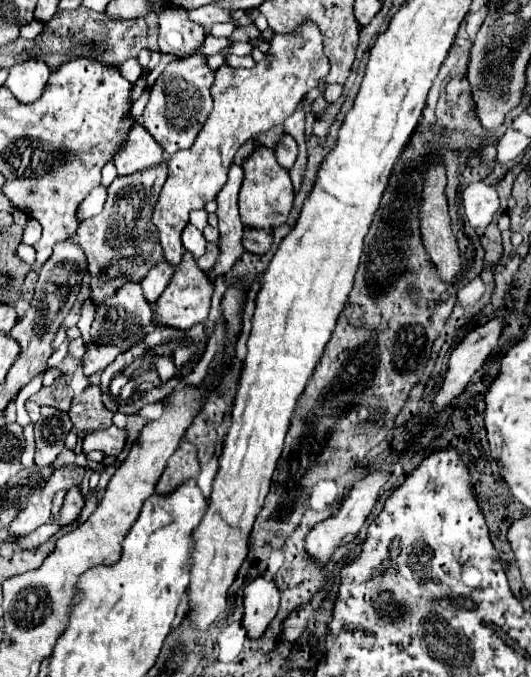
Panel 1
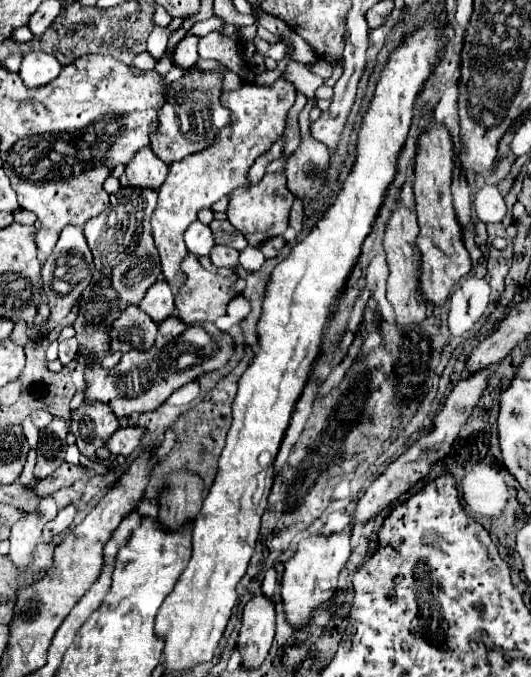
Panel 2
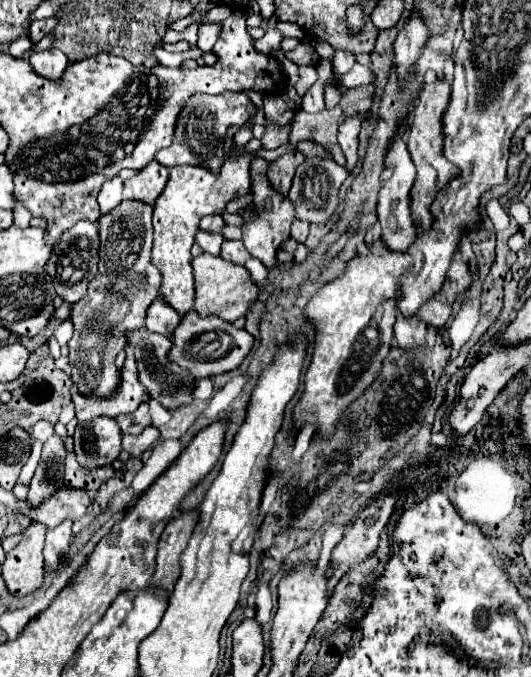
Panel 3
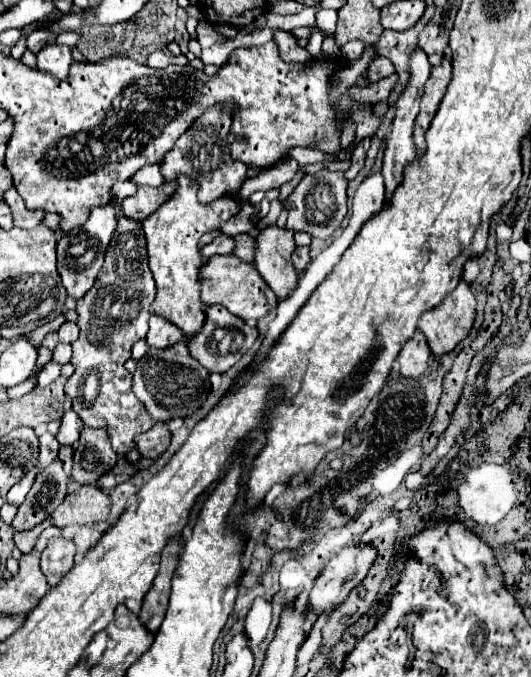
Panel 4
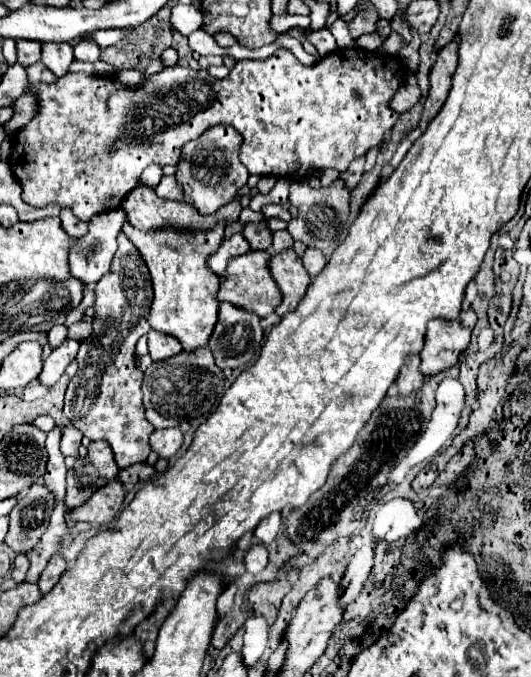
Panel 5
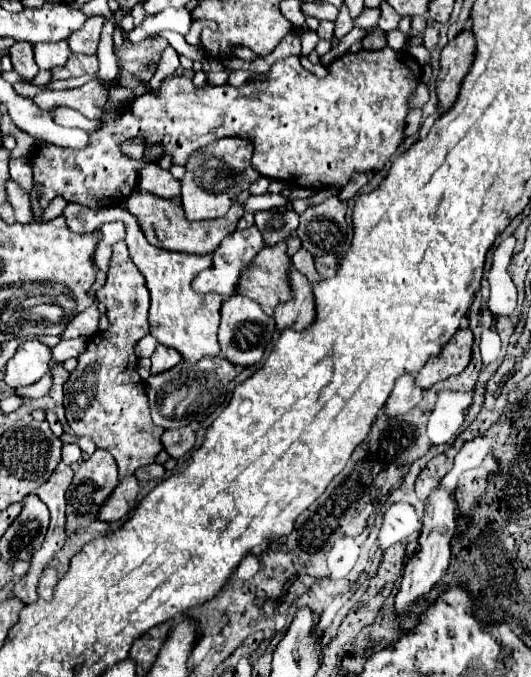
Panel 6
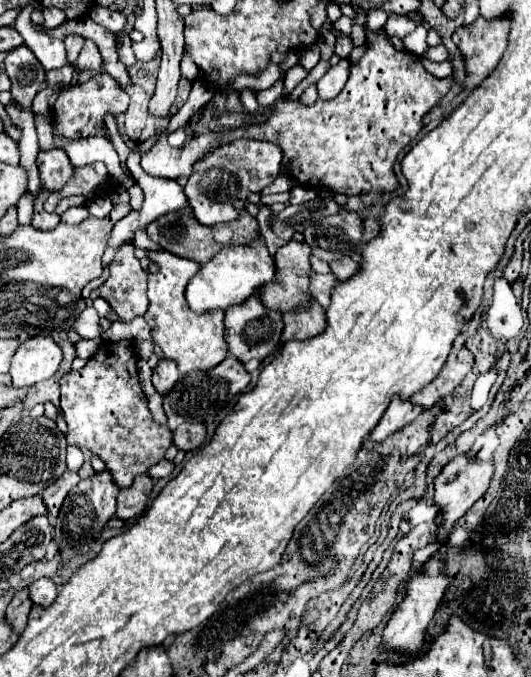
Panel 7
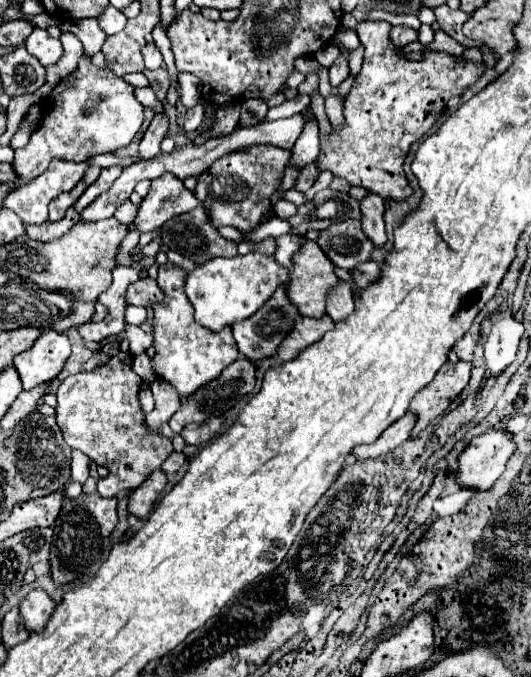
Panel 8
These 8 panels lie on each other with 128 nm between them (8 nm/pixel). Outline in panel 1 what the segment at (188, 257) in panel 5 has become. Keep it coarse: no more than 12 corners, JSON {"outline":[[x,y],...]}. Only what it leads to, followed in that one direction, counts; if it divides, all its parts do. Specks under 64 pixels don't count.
{"outline":[[314,24],[276,34],[252,70],[220,66],[214,112],[170,156],[154,208],[178,266],[188,212],[216,200],[236,152],[330,72]]}

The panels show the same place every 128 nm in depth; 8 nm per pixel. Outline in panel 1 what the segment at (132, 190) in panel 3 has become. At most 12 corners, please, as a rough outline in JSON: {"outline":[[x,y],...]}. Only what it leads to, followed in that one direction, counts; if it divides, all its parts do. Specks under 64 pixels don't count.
{"outline":[[138,124],[114,156],[120,176],[156,168],[164,152]]}

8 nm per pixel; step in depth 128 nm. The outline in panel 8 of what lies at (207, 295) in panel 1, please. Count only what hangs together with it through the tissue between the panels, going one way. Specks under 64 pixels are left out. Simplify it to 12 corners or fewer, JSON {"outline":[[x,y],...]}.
{"outline":[[316,242],[294,256],[288,292],[302,316],[326,314],[340,282]]}

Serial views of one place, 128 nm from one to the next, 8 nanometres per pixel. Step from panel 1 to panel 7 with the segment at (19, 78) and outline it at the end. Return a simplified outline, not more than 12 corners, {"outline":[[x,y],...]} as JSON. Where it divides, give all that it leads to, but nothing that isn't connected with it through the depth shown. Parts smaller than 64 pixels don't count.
{"outline":[[20,12],[14,26],[44,70],[62,68],[62,40],[32,28],[31,13]]}

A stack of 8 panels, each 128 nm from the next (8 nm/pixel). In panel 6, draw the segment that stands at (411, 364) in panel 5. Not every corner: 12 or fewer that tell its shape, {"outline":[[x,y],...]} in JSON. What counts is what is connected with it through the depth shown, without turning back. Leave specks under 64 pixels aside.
{"outline":[[402,376],[384,406],[404,416],[422,400],[412,376]]}

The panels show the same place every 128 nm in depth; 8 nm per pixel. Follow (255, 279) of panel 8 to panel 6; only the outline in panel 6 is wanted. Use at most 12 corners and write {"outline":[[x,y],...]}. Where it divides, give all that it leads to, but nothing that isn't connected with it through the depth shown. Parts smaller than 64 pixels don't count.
{"outline":[[256,226],[218,246],[192,280],[196,294],[234,296],[242,272],[264,248]]}

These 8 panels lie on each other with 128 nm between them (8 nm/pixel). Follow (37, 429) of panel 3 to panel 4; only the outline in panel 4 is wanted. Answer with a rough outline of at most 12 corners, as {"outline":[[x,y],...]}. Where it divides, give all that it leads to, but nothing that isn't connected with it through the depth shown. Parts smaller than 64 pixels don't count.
{"outline":[[52,434],[40,436],[40,468],[58,458],[60,444]]}

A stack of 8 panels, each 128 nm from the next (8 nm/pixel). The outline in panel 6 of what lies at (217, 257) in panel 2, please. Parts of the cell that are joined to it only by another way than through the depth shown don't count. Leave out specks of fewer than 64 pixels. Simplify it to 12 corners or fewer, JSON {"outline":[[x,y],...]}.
{"outline":[[294,210],[256,212],[254,220],[274,246],[298,228]]}

